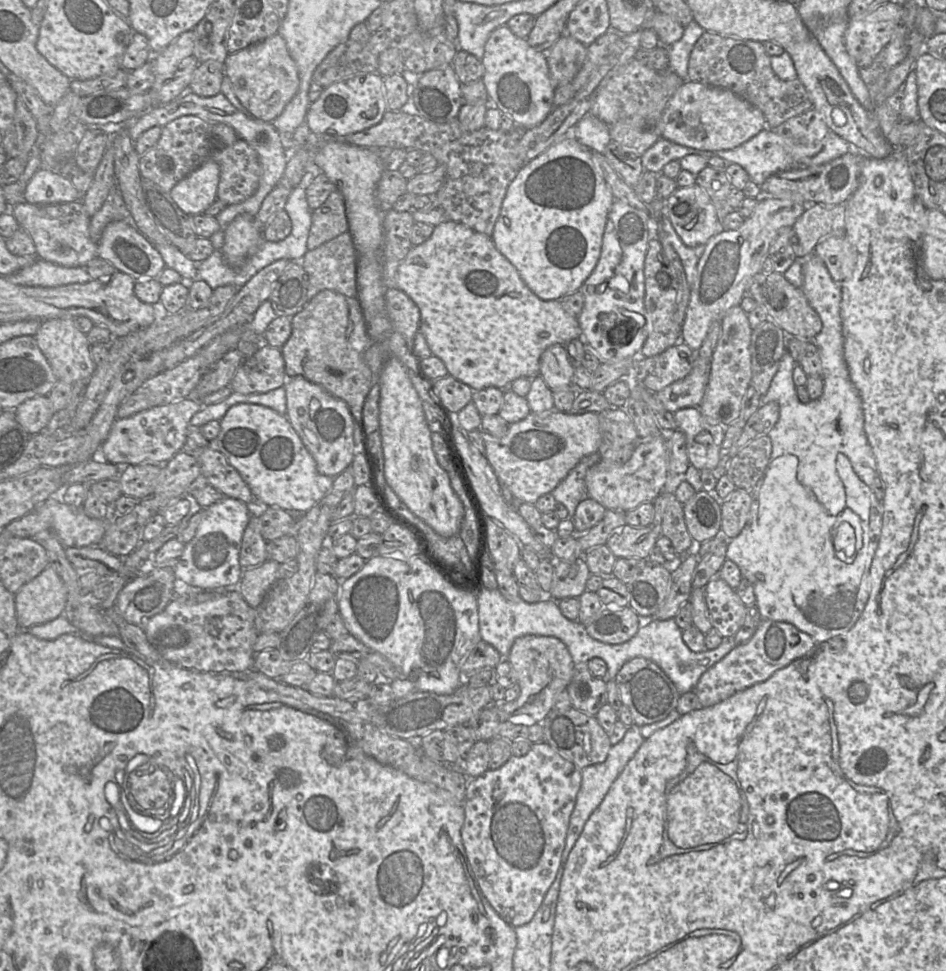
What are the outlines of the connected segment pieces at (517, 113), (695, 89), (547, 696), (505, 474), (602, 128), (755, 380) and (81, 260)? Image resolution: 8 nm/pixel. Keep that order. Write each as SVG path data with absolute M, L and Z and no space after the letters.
M502 25L490 34L481 60L485 68L482 81L490 101L510 116L518 128L532 129L552 112L556 86L550 77L545 52L534 49L526 39L517 37L507 25Z
M686 80L668 101L660 120L661 138L706 151L729 150L767 127L761 110L728 89Z
M525 635L514 641L506 660L520 687L520 695L512 702L495 703L501 722L513 716L527 716L535 722L542 722L574 675L575 665L566 645L555 637Z
M552 410L533 413L524 419L510 424L507 433L494 437L485 431L480 432L485 445L485 457L493 468L499 484L504 484L521 503L535 504L543 495L551 493L582 458L601 451L603 441L599 426L599 413L570 414Z
M591 113L581 118L570 135L582 146L602 154L611 141L608 125Z
M767 319L752 331L750 354L751 386L764 396L777 373L781 359L787 350L788 335L784 330Z
M25 200L9 208L36 247L36 255L64 267L86 267L97 256L98 245L90 237L91 217L82 200L56 204L31 204Z

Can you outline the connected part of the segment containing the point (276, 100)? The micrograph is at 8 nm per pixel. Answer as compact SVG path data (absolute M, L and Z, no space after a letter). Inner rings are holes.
M280 33L236 53L229 53L225 60L225 74L243 106L254 117L266 122L273 122L283 112L300 85L297 65Z

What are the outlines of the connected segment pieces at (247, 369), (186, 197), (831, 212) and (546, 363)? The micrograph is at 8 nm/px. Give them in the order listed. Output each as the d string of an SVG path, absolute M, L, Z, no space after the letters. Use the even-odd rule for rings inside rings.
M261 345L253 355L243 360L233 376L229 388L239 394L261 394L283 387L287 380L285 362L279 348Z
M210 157L180 180L169 192L178 207L188 215L200 215L217 199L220 167Z
M845 203L809 206L792 228L792 246L796 257L809 256L814 253L815 246L823 238L844 234Z
M554 344L548 347L540 357L539 376L551 390L575 389L574 369L564 345Z

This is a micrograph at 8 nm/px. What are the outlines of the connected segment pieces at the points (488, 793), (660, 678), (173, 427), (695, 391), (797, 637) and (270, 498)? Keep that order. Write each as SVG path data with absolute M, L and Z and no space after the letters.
M540 741L524 756L512 755L499 769L469 780L462 843L481 892L512 927L534 917L556 876L581 779L581 769Z
M634 658L626 662L615 677L622 705L631 712L633 724L644 726L664 720L676 710L680 693L664 671L645 658Z
M184 399L181 401L155 406L127 418L116 418L110 432L99 449L98 456L120 469L129 465L159 464L170 461L184 450L190 420L203 408L201 401Z
M697 356L691 372L656 393L664 408L674 413L687 407L698 407L703 399L711 372L711 361Z
M762 619L755 634L747 642L737 644L725 657L703 673L693 691L701 707L719 704L737 693L767 681L815 647L814 639L793 624Z
M239 403L232 406L220 420L220 427L218 436L210 442L209 446L222 453L240 473L261 507L277 507L299 516L309 511L331 490L334 477L322 475L317 471L315 460L286 415L280 415L262 405Z

